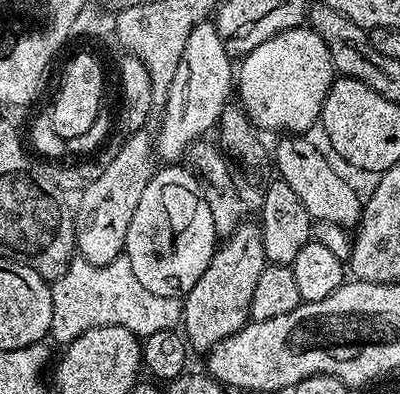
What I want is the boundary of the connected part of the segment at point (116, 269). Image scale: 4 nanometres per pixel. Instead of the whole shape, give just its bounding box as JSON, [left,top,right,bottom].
[49,254,182,344]

